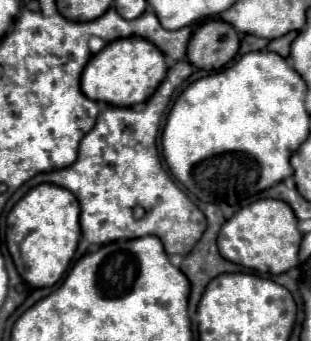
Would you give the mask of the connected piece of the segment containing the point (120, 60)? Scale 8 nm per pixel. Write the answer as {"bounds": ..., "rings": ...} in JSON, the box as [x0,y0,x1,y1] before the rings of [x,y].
{"bounds":[82,38,168,106],"rings":[[[120,38],[90,58],[82,72],[82,92],[90,100],[100,100],[112,106],[134,106],[148,100],[168,70],[164,54],[144,38]]]}

